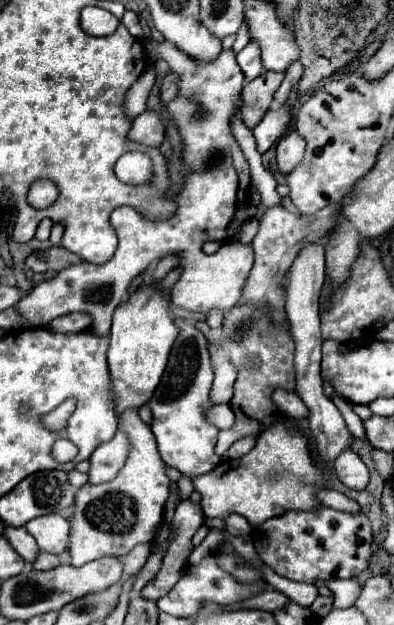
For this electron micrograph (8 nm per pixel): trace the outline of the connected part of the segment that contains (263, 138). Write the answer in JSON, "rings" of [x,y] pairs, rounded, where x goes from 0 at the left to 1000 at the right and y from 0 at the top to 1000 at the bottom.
{"rings":[[[741,146],[731,162],[711,174],[680,174],[675,187],[660,194],[660,200],[650,200],[640,206],[660,245],[675,245],[695,229],[706,229],[716,222],[716,216],[726,216],[736,210],[736,194],[741,194],[736,178],[751,165],[751,155],[756,155],[756,149]]]}

